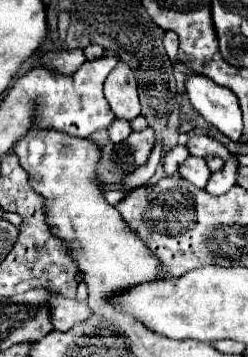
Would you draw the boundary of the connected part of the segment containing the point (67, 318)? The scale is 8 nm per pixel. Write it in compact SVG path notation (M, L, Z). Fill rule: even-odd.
M51 293L53 297L53 327L57 331L69 331L75 323L89 317L87 303L79 303L77 299L65 299L57 293Z

